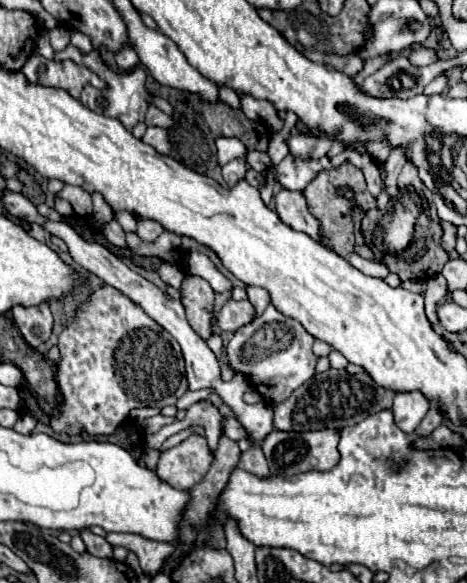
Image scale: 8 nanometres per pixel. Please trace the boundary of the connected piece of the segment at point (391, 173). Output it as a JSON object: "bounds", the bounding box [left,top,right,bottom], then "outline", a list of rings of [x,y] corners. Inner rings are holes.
{"bounds":[385,146,407,196],"outline":[[[399,146],[399,148],[393,148],[391,150],[391,156],[387,158],[385,162],[385,168],[387,168],[387,190],[389,190],[389,196],[395,196],[397,194],[397,176],[401,172],[401,168],[405,166],[407,162],[407,156],[405,156],[405,148]]]}

